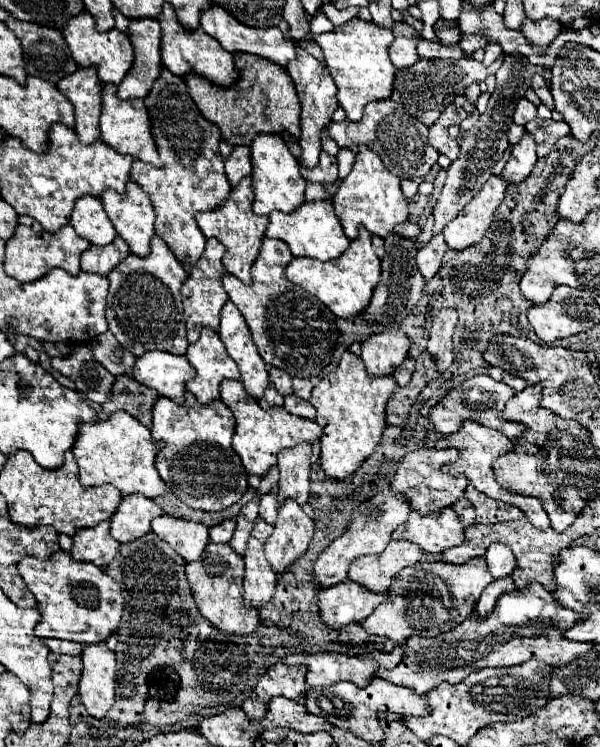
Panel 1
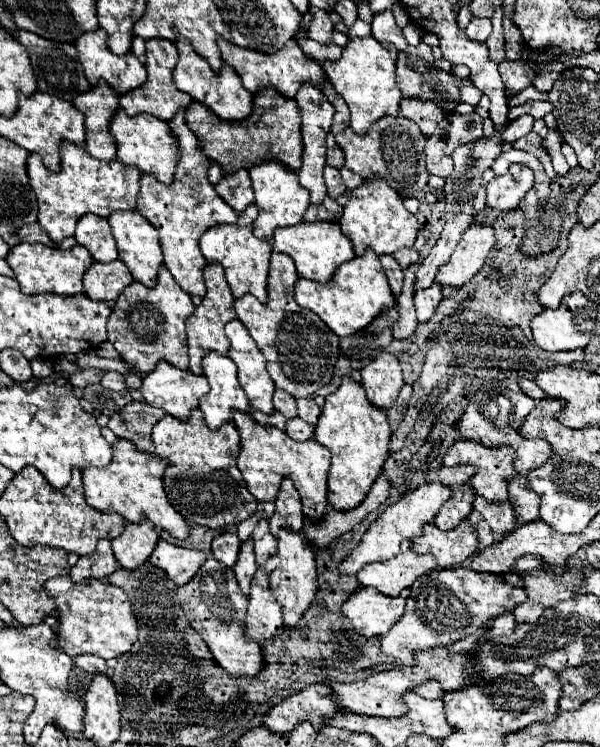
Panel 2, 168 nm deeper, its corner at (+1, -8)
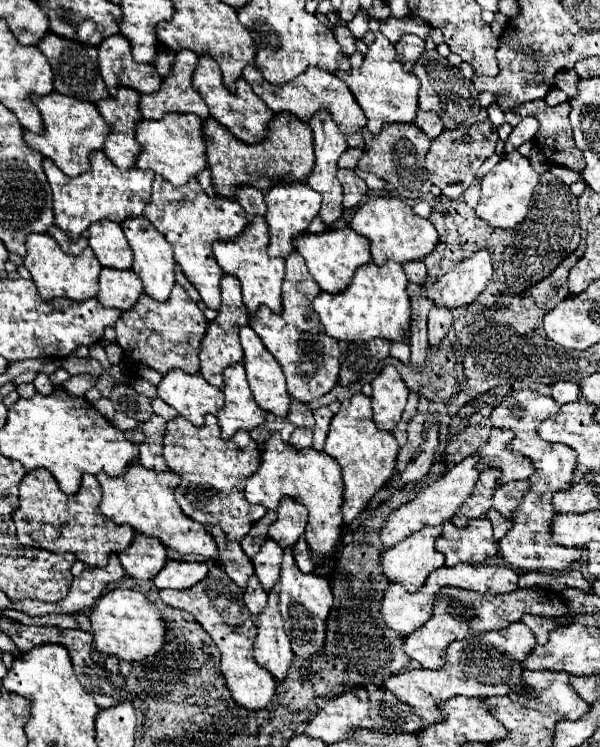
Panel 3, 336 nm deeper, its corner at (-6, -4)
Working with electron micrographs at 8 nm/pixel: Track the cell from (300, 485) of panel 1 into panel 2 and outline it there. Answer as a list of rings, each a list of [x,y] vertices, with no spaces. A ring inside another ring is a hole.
[[[283,480],[279,496],[275,500],[275,514],[269,518],[269,530],[273,536],[277,536],[277,530],[281,526],[289,526],[289,530],[301,530],[303,528],[303,514],[301,514],[301,502],[299,494],[291,480]]]

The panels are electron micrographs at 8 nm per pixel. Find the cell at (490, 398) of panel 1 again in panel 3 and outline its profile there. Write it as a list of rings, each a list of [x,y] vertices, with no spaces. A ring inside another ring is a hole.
[[[518,390],[510,394],[510,418],[506,424],[506,398],[494,408],[494,412],[490,414],[492,426],[496,428],[508,428],[516,434],[516,438],[508,444],[508,450],[516,450],[522,452],[526,458],[532,460],[532,464],[536,471],[528,478],[530,482],[530,490],[528,494],[520,500],[520,506],[516,508],[516,512],[512,514],[512,528],[508,530],[508,534],[504,538],[500,538],[498,546],[500,546],[500,554],[504,556],[504,560],[512,566],[512,568],[520,568],[520,570],[568,570],[570,564],[574,560],[580,558],[580,550],[578,548],[564,548],[552,542],[550,538],[550,522],[552,516],[556,514],[552,510],[552,494],[556,490],[564,490],[572,484],[572,472],[574,472],[574,464],[576,464],[576,452],[572,448],[568,448],[566,444],[552,444],[546,442],[538,436],[536,428],[542,420],[556,416],[556,412],[560,410],[560,404],[554,402],[550,396],[544,396],[536,390]]]

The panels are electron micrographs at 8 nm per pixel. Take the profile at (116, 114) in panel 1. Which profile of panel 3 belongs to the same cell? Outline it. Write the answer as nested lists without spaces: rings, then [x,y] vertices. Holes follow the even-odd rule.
[[[164,114],[162,120],[144,118],[136,124],[136,142],[140,144],[136,166],[160,174],[174,186],[184,186],[190,178],[198,176],[200,170],[206,168],[202,120],[194,114]]]

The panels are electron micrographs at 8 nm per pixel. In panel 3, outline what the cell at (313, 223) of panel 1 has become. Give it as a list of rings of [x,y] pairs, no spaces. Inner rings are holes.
[[[352,228],[324,230],[324,232],[318,232],[318,234],[302,232],[300,236],[294,238],[294,242],[296,242],[294,244],[296,252],[300,252],[302,258],[306,260],[306,266],[308,266],[310,274],[314,276],[318,286],[326,292],[344,290],[344,286],[348,286],[348,282],[352,280],[352,274],[356,272],[356,268],[372,260],[368,238],[356,234]]]

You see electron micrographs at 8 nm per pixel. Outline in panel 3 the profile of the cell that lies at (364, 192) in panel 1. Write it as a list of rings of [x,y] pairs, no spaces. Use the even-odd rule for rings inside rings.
[[[374,196],[362,206],[358,206],[350,222],[350,228],[370,240],[372,262],[378,266],[384,264],[388,258],[400,264],[410,260],[420,260],[428,256],[438,242],[438,234],[428,220],[416,216],[412,212],[412,206],[408,206],[404,200],[390,198],[390,196]]]

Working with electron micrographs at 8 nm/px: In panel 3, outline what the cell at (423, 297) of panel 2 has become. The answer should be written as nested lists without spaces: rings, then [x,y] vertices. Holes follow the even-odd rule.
[[[434,304],[428,316],[428,340],[432,346],[438,346],[440,340],[446,336],[450,324],[454,320],[454,312],[448,306]]]

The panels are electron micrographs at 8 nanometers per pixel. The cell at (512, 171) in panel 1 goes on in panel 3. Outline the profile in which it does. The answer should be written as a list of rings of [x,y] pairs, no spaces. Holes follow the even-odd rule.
[[[518,150],[506,154],[484,178],[482,178],[482,198],[476,206],[476,214],[494,228],[514,228],[528,214],[528,204],[532,200],[534,188],[540,182],[540,174],[534,172],[528,158]]]

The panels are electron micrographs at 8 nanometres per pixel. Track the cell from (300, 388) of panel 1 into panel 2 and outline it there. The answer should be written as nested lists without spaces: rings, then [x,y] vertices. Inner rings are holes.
[[[299,398],[299,400],[297,400],[297,408],[299,408],[299,416],[301,416],[307,424],[317,426],[321,408],[315,404],[313,398]]]

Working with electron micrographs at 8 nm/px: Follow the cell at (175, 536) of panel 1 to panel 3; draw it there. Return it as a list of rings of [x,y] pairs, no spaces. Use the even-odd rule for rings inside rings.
[[[168,560],[166,566],[158,572],[154,578],[154,584],[158,588],[190,588],[196,582],[200,582],[208,572],[206,562],[180,562],[180,560]]]

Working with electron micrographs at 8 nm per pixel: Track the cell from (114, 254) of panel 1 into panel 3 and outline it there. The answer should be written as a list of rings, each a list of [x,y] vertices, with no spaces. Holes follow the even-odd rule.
[[[102,268],[98,286],[100,290],[96,300],[102,306],[118,310],[130,310],[130,306],[134,306],[138,296],[142,294],[142,282],[134,270]]]

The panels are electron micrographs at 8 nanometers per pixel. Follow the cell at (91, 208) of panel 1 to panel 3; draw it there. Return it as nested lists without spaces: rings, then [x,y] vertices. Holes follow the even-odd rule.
[[[98,220],[88,228],[88,244],[102,266],[132,268],[132,250],[118,222]]]

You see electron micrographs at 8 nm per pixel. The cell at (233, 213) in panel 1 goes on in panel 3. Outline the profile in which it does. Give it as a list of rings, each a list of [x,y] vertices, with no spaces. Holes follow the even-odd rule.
[[[254,216],[254,220],[242,230],[242,234],[234,240],[224,240],[224,242],[214,242],[214,258],[220,264],[220,268],[226,274],[236,276],[242,282],[242,296],[244,296],[244,306],[248,308],[250,314],[258,310],[258,306],[268,306],[272,312],[282,310],[282,300],[280,300],[280,286],[284,278],[284,260],[282,258],[270,258],[266,252],[268,246],[268,226],[264,222],[264,216]]]

